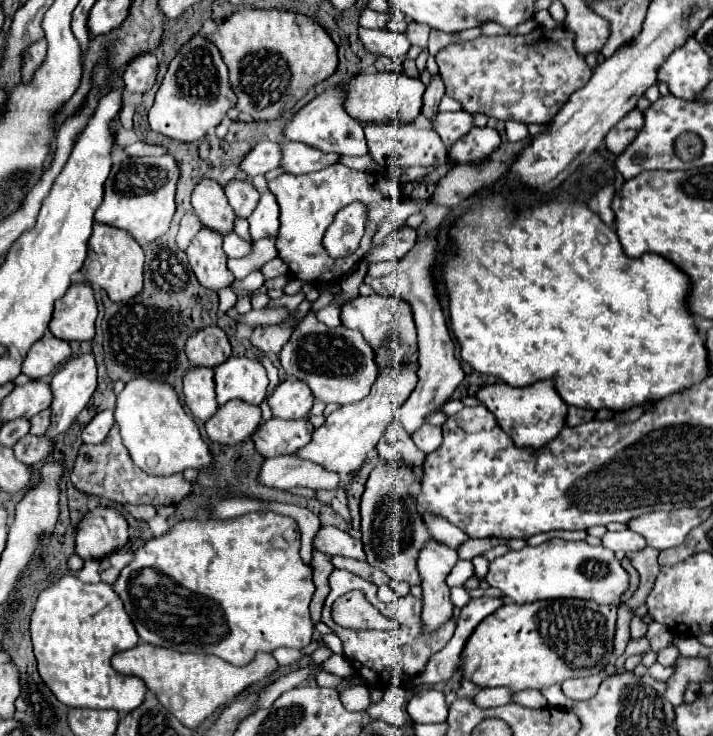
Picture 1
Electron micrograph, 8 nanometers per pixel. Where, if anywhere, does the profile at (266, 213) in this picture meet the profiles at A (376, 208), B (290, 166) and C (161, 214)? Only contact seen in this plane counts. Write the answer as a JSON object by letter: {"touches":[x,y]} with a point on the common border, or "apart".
{"A":{"touches":[279,212]},"B":"apart","C":"apart"}

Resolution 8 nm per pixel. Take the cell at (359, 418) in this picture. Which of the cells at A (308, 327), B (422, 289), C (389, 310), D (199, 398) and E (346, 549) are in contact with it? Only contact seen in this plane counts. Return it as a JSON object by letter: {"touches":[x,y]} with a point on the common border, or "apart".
{"A":{"touches":[365,395]},"B":{"touches":[413,389]},"C":{"touches":[400,361]},"D":"apart","E":"apart"}

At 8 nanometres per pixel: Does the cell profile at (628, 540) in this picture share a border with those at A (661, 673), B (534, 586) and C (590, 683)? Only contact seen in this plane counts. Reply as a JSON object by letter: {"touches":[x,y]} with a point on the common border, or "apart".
{"A":"apart","B":{"touches":[608,548]},"C":"apart"}

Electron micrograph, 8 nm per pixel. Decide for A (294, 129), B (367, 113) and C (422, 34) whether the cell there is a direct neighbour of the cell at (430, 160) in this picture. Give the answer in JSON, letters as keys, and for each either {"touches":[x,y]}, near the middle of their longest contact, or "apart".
{"A":{"touches":[366,140]},"B":{"touches":[387,122]},"C":"apart"}

